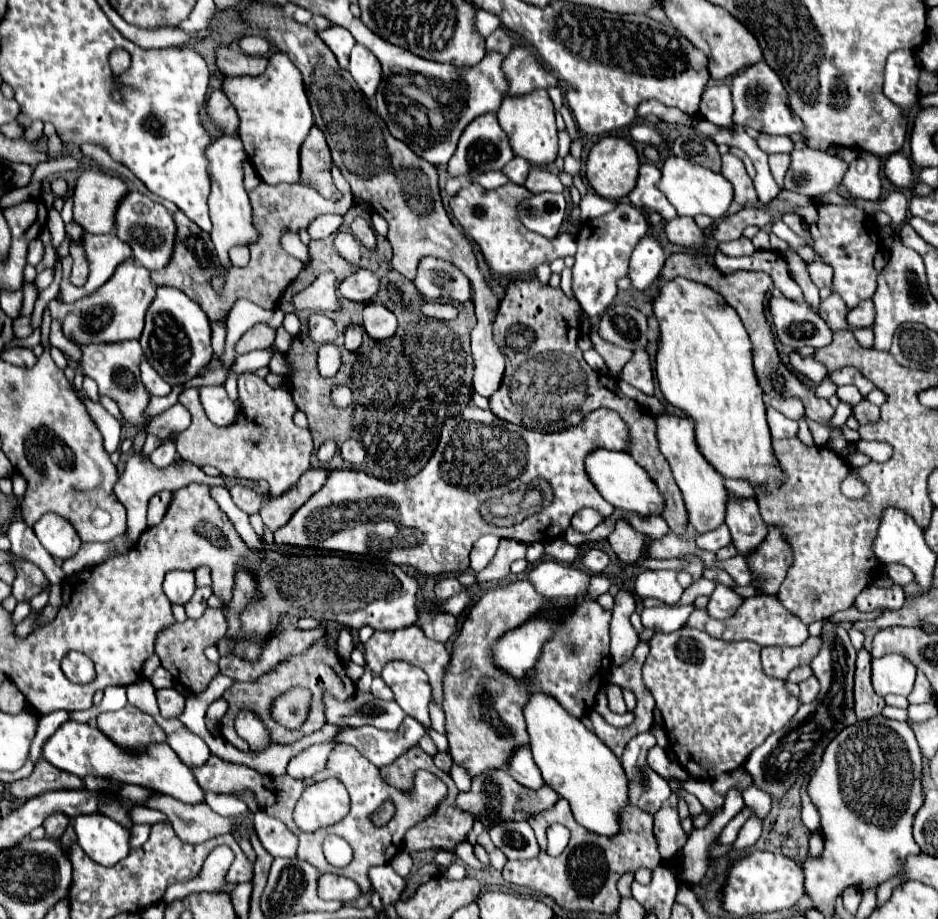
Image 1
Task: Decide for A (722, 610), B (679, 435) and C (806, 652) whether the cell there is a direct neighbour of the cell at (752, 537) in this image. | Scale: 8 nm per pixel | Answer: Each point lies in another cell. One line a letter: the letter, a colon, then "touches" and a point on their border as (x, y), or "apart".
A: apart
B: touches (725, 509)
C: apart

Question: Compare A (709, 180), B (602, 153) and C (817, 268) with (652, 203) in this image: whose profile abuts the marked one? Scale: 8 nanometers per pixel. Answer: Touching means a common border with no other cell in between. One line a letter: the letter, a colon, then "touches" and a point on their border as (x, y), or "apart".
A: touches (665, 194)
B: touches (636, 182)
C: apart

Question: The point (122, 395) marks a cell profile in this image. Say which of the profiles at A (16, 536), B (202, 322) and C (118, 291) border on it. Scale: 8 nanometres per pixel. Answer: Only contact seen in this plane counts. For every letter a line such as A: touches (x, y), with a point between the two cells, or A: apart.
A: apart
B: touches (141, 348)
C: touches (107, 341)

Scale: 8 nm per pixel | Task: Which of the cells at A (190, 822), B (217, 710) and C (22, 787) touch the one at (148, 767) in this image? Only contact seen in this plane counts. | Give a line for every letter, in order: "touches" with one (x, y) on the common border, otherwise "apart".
A: touches (177, 799)
B: apart
C: touches (60, 768)

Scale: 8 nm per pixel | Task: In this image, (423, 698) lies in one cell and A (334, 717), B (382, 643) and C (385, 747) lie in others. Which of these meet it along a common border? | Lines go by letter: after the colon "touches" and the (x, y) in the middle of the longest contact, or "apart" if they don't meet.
A: touches (400, 707)
B: touches (415, 666)
C: touches (418, 721)

